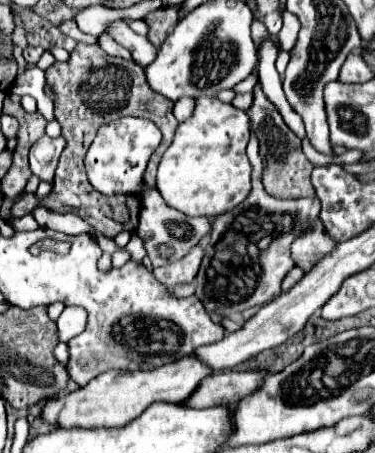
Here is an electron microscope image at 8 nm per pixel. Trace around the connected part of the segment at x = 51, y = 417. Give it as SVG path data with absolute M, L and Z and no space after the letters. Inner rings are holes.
M187 355L179 361L165 363L149 371L129 371L129 369L111 369L85 387L71 391L65 397L47 399L41 409L41 419L49 425L59 425L63 429L71 427L123 427L129 421L137 419L151 403L181 403L193 389L201 383L203 377L213 373L209 367L199 363L193 355Z

